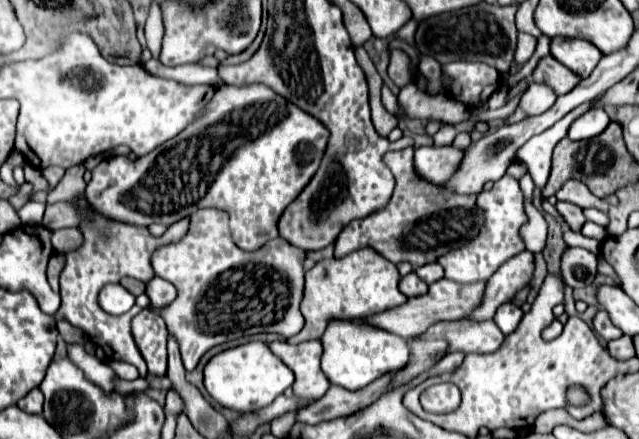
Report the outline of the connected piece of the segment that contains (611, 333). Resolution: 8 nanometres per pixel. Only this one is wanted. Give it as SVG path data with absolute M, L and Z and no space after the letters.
M598 310L598 312L596 312L596 316L594 316L592 324L594 324L596 334L598 334L600 338L604 338L606 342L608 342L608 340L612 340L612 338L620 338L620 336L622 336L620 328L616 328L616 326L612 326L612 324L610 324L608 314L606 314L604 310Z

